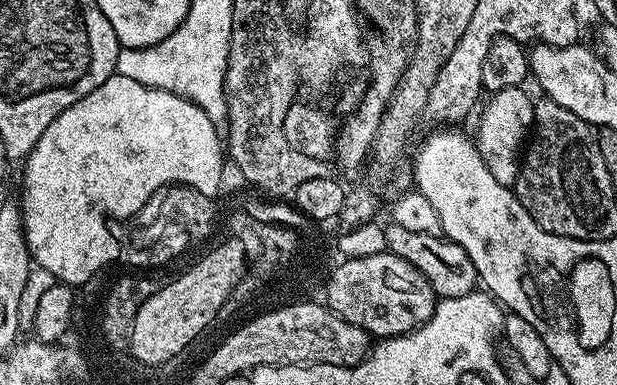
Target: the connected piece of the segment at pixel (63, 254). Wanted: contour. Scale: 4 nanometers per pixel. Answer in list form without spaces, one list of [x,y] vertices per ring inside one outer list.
[[[114,73],[100,88],[88,92],[84,100],[76,100],[70,110],[60,112],[52,124],[40,136],[40,140],[32,148],[32,152],[24,159],[26,171],[22,174],[22,198],[20,197],[20,209],[22,211],[22,227],[26,233],[26,247],[30,250],[30,256],[33,265],[39,270],[52,272],[52,276],[59,283],[65,284],[71,288],[78,288],[81,282],[86,282],[93,276],[97,270],[102,270],[105,266],[114,264],[114,246],[109,246],[106,242],[106,226],[102,226],[102,214],[130,214],[130,210],[138,210],[142,206],[142,198],[150,194],[150,190],[164,188],[164,184],[170,181],[176,181],[179,184],[188,184],[194,189],[207,192],[222,182],[222,158],[224,162],[224,142],[220,137],[218,139],[219,127],[208,120],[206,113],[196,104],[192,104],[186,98],[181,98],[175,94],[168,94],[165,90],[157,90],[151,86],[140,84],[136,80],[128,80],[128,76],[120,73]]]

